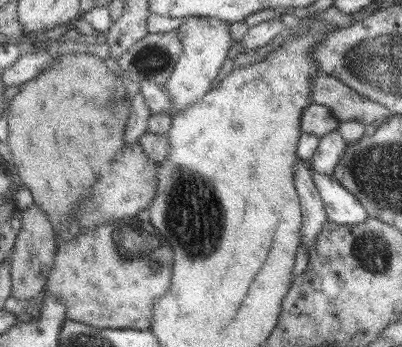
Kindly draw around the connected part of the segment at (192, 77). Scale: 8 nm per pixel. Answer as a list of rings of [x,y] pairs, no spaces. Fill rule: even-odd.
[[[188,16],[188,19],[176,29],[182,50],[174,64],[172,74],[166,83],[162,84],[173,106],[168,114],[170,118],[177,112],[190,108],[211,89],[212,81],[220,70],[220,64],[226,58],[228,48],[236,44],[230,39],[227,25],[224,20],[216,18]]]

